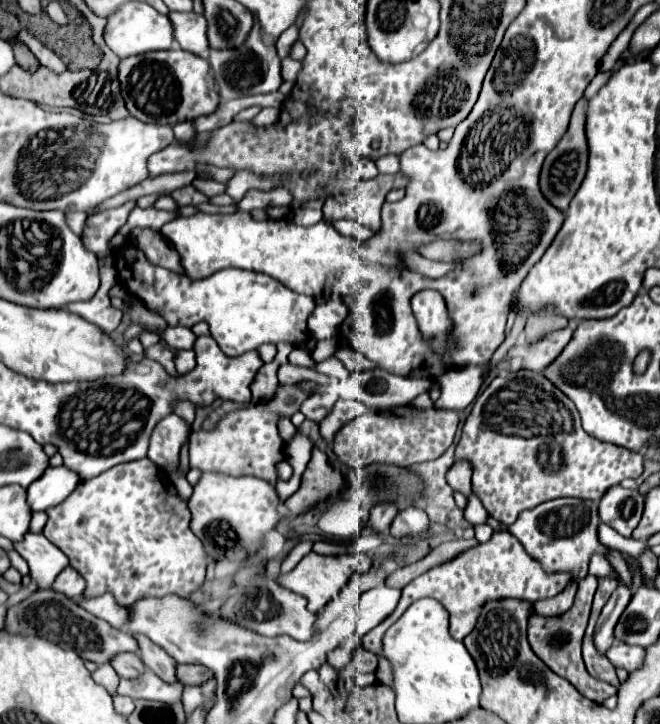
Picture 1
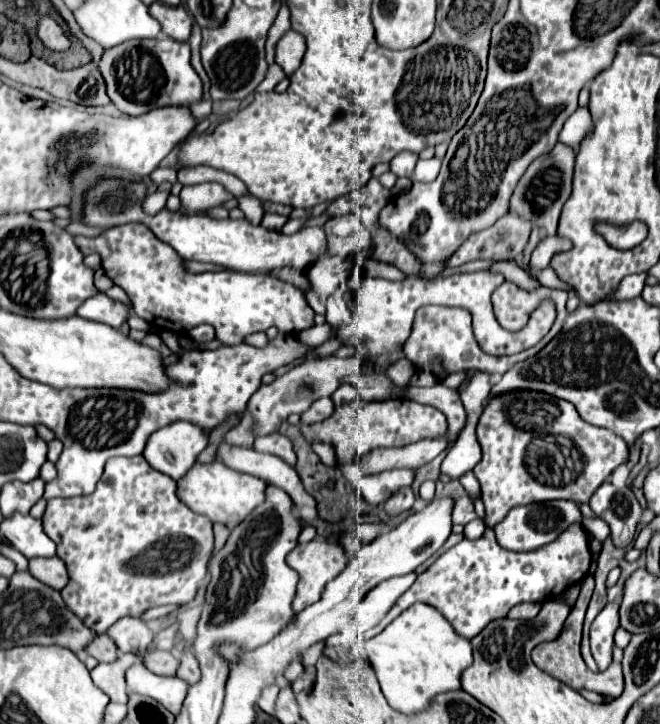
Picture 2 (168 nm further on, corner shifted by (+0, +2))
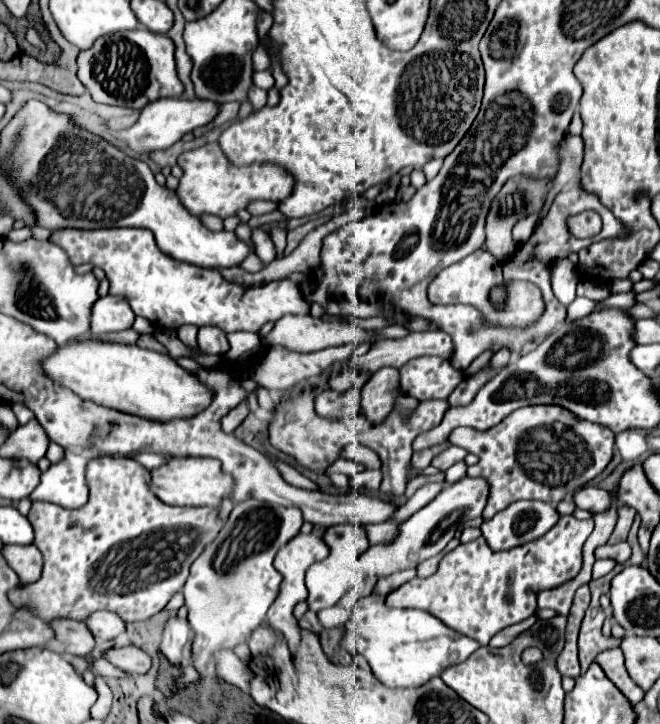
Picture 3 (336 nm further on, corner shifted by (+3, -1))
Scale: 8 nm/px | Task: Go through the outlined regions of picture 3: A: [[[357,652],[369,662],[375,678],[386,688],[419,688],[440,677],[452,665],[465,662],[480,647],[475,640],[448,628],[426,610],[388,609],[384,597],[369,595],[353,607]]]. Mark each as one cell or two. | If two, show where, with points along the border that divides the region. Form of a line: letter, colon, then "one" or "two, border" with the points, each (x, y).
A: one

